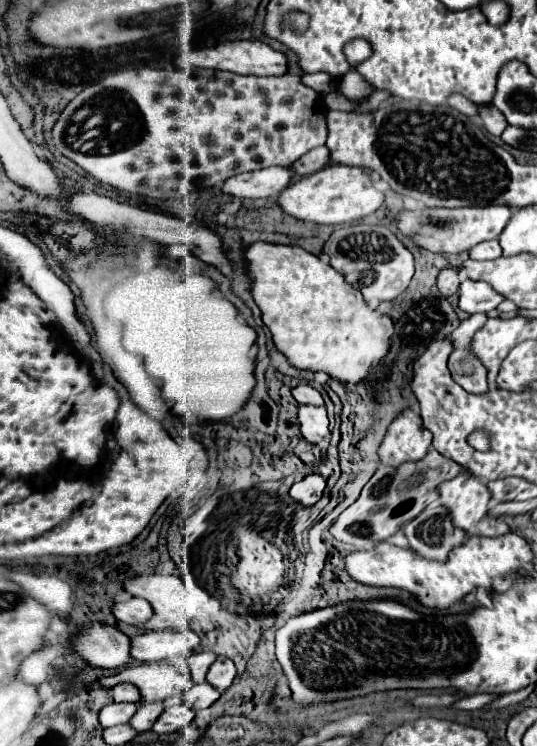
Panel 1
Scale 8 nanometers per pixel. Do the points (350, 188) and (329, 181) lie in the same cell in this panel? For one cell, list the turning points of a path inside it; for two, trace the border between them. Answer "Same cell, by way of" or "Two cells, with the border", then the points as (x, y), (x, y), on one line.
Same cell, by way of (341, 181)

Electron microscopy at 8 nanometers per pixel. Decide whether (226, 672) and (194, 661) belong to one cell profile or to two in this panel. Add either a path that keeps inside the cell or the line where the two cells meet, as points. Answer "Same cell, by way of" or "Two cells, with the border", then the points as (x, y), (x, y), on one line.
Two cells, with the border (205, 682), (206, 673), (208, 672), (208, 669), (211, 668), (211, 666), (214, 664), (214, 661), (217, 659), (217, 656)

